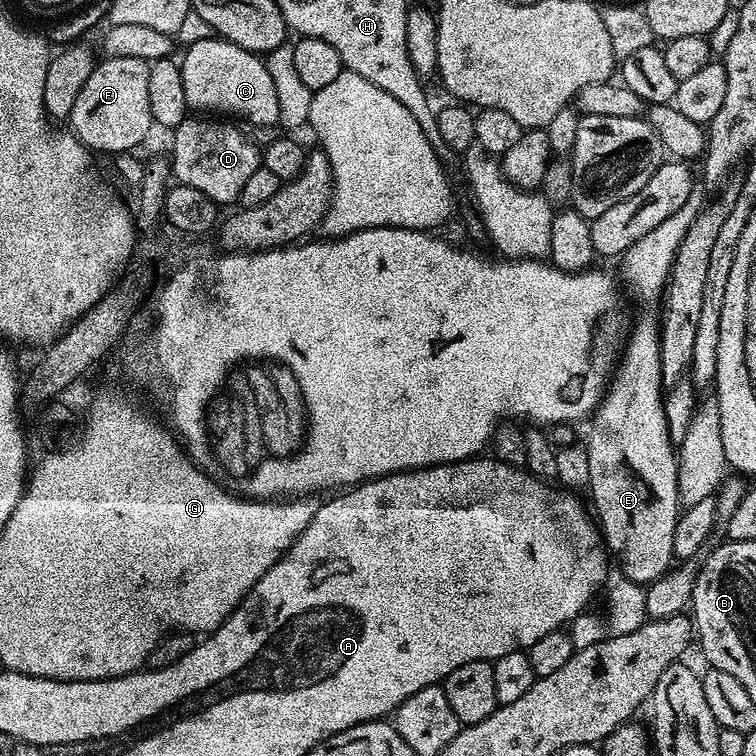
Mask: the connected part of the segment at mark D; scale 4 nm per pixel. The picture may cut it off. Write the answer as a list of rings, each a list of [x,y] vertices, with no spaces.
[[[204,118],[208,120],[183,120],[171,133],[172,176],[179,183],[192,186],[202,191],[217,206],[235,205],[242,194],[242,186],[254,174],[254,170],[262,167],[262,152],[253,142],[247,131],[235,128],[220,118]]]

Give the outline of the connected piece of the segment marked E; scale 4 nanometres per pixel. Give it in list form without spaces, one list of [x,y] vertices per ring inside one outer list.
[[[640,320],[637,324],[635,321],[628,342],[615,365],[614,375],[607,385],[604,399],[590,420],[593,428],[586,441],[590,458],[590,482],[587,491],[592,492],[591,507],[607,551],[615,559],[616,556],[620,559],[620,564],[624,567],[623,575],[627,579],[645,586],[660,576],[668,575],[673,567],[674,530],[682,511],[676,469],[678,452],[666,426],[665,392],[666,388],[660,378],[660,333],[657,321]]]

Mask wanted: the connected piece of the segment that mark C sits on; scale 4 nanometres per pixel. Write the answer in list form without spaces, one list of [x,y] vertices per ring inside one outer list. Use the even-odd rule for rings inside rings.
[[[217,36],[187,45],[184,52],[180,73],[189,109],[238,116],[255,127],[271,127],[279,121],[276,88],[265,61],[257,53]]]

